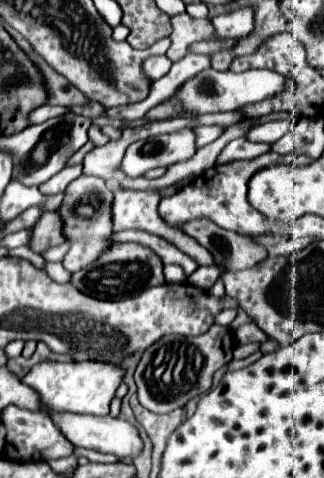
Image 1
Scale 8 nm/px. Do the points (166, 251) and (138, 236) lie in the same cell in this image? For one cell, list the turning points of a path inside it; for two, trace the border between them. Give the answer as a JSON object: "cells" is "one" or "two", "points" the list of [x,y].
{"cells":"one","points":[[152,242]]}

